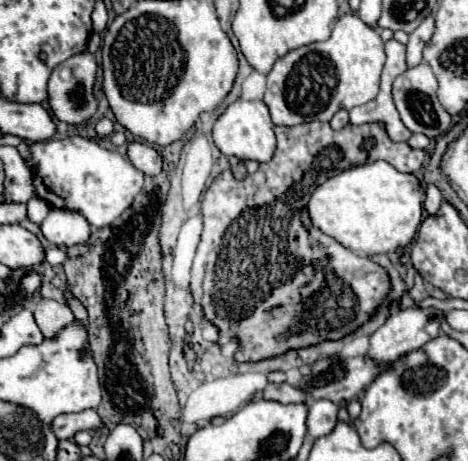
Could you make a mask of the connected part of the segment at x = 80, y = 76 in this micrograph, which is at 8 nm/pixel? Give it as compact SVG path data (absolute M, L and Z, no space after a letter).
M89 51L77 53L53 69L49 77L49 105L57 119L65 123L81 123L87 121L97 111L97 101L93 97L95 71L97 71L97 63Z

